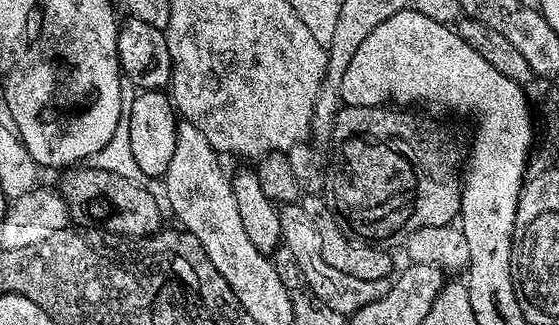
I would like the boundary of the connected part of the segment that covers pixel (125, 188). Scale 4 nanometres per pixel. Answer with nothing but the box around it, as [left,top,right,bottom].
[60,167,163,237]

